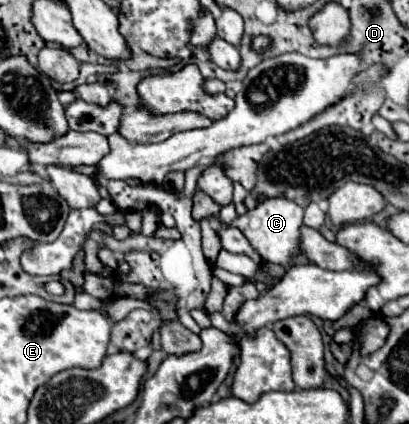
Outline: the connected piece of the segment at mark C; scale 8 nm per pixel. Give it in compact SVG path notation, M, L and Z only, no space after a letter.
M274 197L262 201L256 209L248 211L246 215L238 217L232 221L244 237L250 241L250 245L270 263L276 265L288 265L296 255L300 255L300 227L302 227L302 217L304 209L290 199L284 197Z

